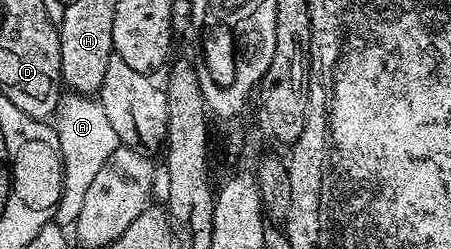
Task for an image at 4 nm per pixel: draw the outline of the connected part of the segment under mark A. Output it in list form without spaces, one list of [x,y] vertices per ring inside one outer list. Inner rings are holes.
[[[65,94],[57,101],[55,131],[61,143],[61,158],[65,166],[65,187],[61,194],[60,207],[75,210],[81,204],[91,178],[99,170],[102,160],[107,159],[119,147],[115,130],[103,114],[100,99],[89,94]]]

